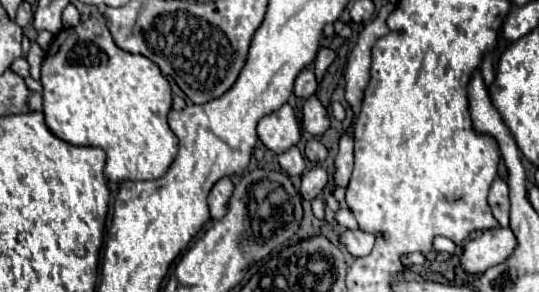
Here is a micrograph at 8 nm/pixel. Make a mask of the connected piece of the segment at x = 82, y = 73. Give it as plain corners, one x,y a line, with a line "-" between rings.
87,18
73,28
61,30
49,46
43,66
43,112
49,130
61,140
75,146
99,146
107,152
105,176
111,182
123,180
155,180
161,178
177,156
177,136
167,124
171,110
171,86
159,66
141,56
121,50
101,18

